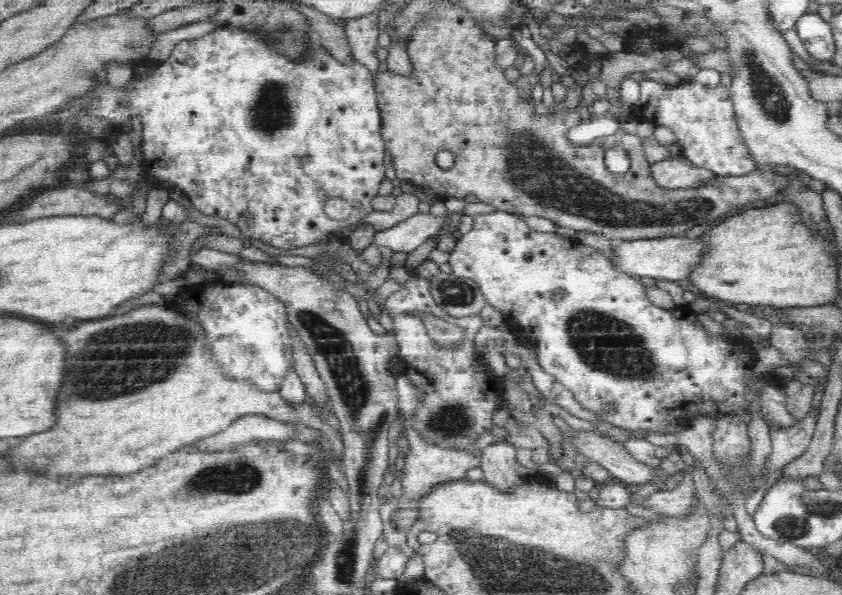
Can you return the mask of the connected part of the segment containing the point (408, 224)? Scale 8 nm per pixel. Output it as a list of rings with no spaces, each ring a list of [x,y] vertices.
[[[418,214],[405,222],[376,234],[374,244],[388,246],[392,252],[414,252],[420,248],[430,236],[436,236],[452,223],[453,214],[434,216],[434,214]]]

